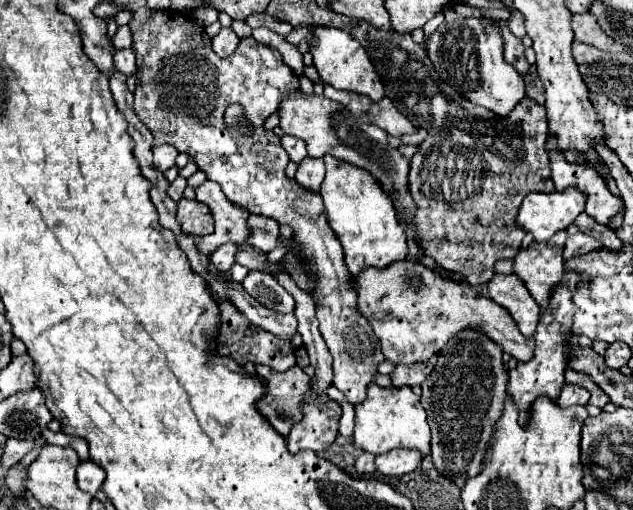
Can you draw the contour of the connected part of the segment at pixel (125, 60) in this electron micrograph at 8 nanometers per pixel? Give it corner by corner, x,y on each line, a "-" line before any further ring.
130,48
128,50
116,50
114,52
114,68
118,72
124,72
126,76
136,72
136,56
134,56
134,52

